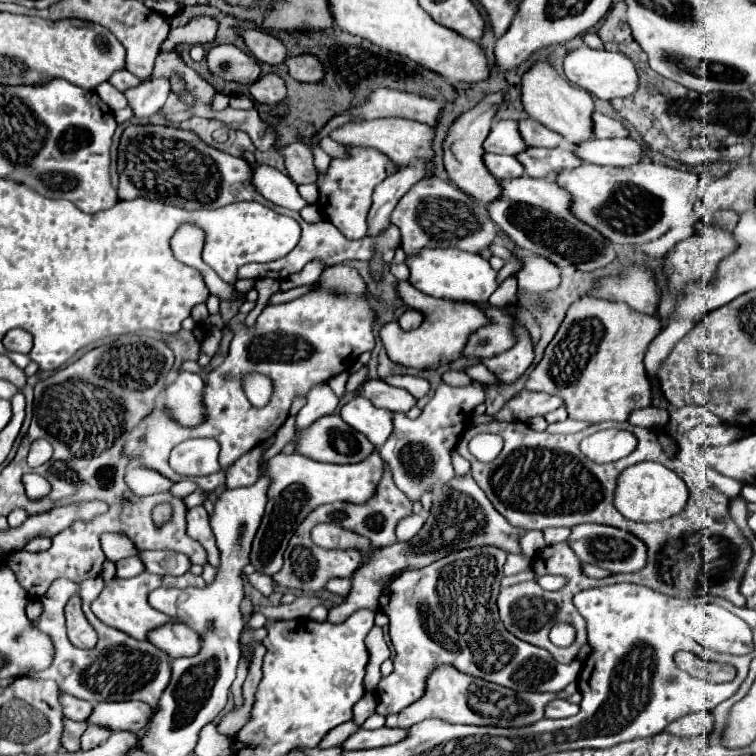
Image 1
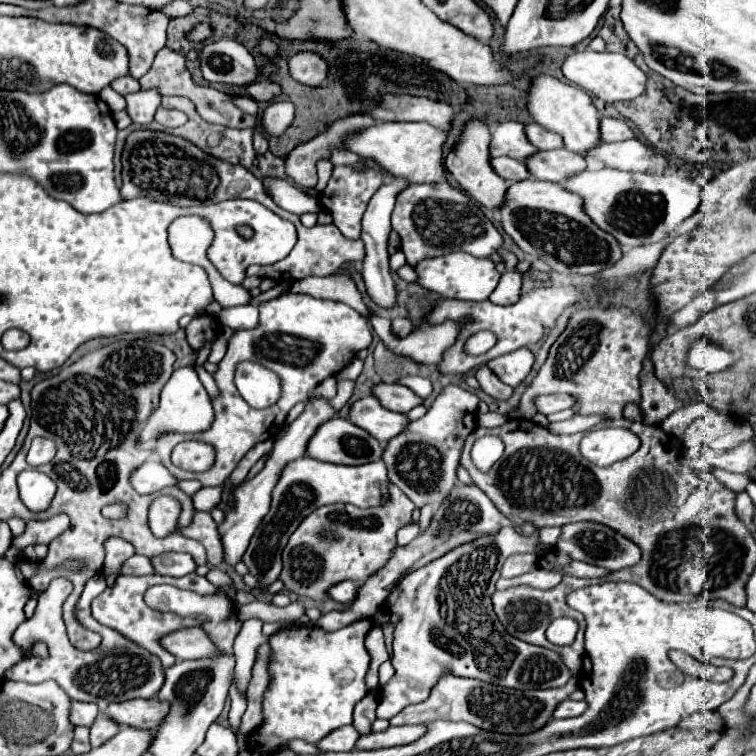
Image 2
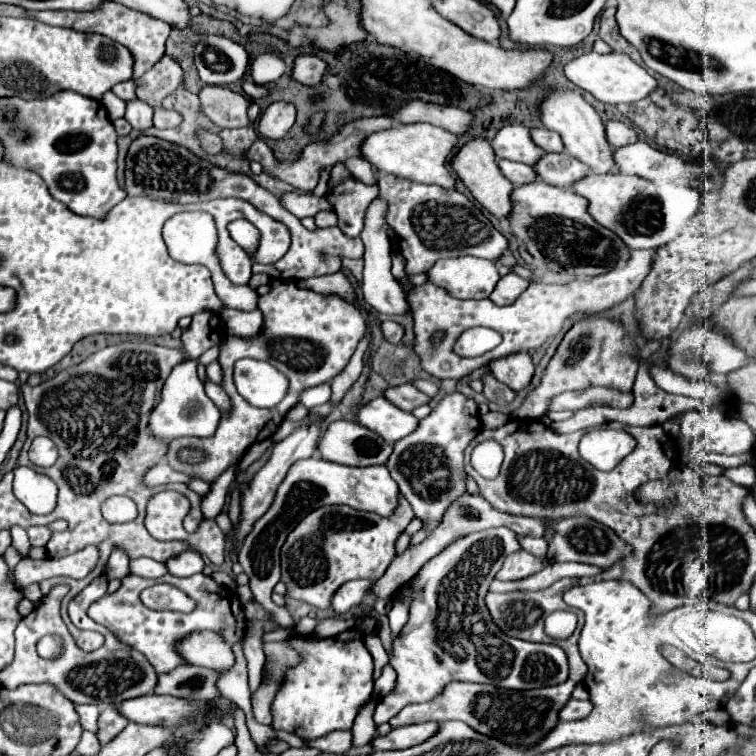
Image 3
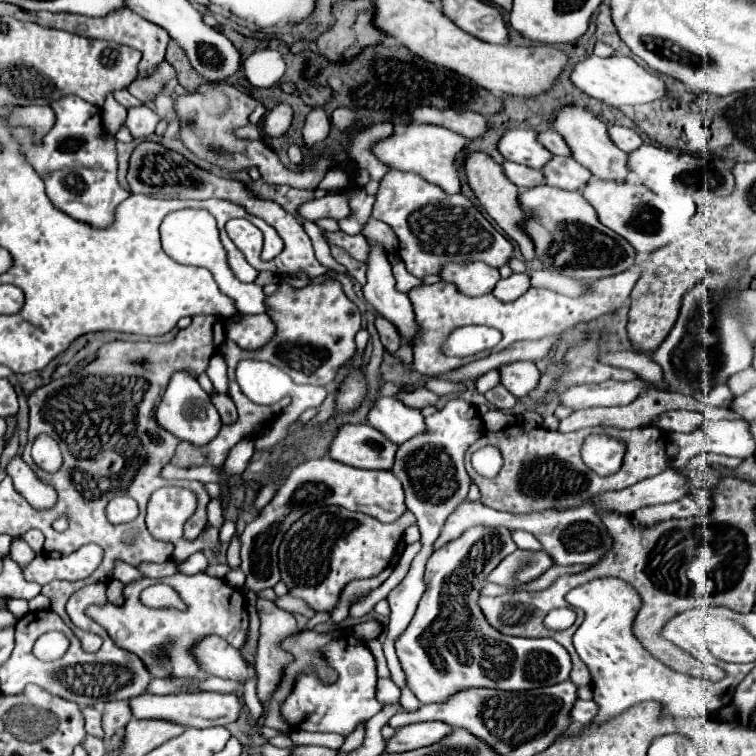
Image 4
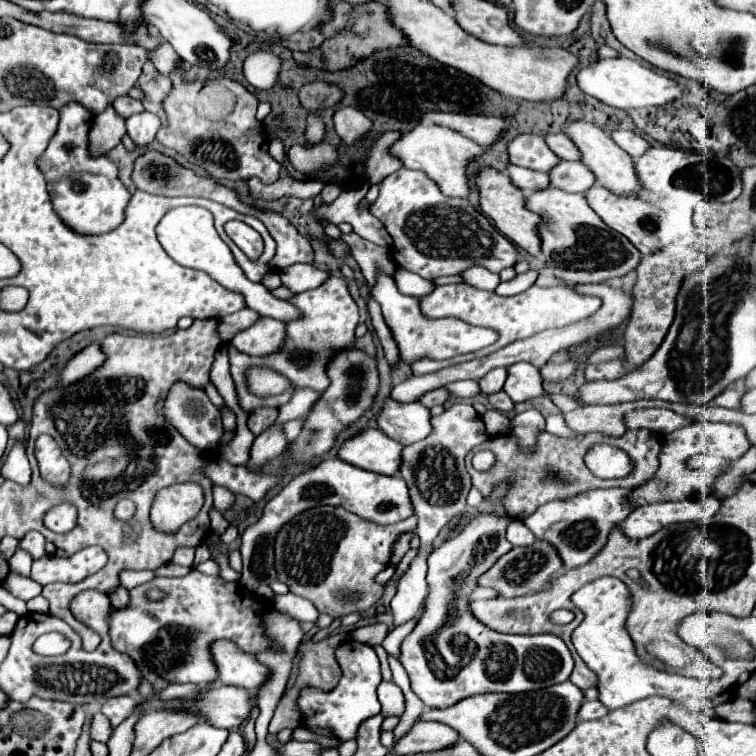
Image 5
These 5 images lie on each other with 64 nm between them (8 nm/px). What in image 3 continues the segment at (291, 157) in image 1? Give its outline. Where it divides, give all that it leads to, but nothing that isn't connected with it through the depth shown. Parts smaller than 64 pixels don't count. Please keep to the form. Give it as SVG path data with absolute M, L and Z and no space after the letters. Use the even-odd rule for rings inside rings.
M372 116L372 118L358 118L358 120L352 120L348 124L344 124L338 134L334 134L332 138L326 138L326 140L318 140L318 142L310 142L302 152L300 156L293 161L278 162L272 154L272 150L268 148L268 144L258 138L252 148L248 150L248 158L250 160L258 160L264 170L268 170L272 176L292 184L296 190L302 190L302 192L312 192L318 184L318 172L326 166L334 166L336 162L344 162L346 158L350 156L360 156L360 152L356 152L356 148L360 146L360 140L364 140L364 136L368 136L368 132L376 132L380 128L390 128L394 122L388 118L388 116Z

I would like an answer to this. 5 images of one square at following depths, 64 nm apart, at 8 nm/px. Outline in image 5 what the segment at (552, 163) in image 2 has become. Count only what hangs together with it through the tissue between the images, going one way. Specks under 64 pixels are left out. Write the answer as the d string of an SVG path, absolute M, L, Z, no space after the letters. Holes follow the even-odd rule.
M560 160L548 174L550 186L556 186L564 192L586 192L596 182L592 172L582 162Z

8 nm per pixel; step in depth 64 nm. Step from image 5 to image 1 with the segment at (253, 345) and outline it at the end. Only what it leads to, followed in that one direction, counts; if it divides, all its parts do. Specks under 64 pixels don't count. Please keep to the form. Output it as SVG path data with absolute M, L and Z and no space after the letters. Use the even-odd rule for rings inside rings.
M260 278L255 281L254 288L258 291L258 302L254 306L254 310L248 314L246 318L246 326L250 326L256 316L260 314L263 308L267 305L267 302L274 292L278 291L280 287L280 281L271 278Z

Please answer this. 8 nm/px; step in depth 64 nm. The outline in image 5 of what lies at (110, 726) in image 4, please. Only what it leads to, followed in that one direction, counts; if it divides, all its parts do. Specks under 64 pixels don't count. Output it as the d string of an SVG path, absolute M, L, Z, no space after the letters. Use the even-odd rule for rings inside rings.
M118 696L118 698L110 698L104 706L102 706L102 714L110 720L110 726L116 728L118 724L122 724L134 710L138 700L134 700L132 696Z

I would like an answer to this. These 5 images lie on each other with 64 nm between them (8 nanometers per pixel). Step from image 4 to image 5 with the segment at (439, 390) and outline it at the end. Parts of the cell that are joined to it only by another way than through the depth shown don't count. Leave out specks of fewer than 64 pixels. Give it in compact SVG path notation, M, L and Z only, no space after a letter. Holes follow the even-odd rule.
M462 380L462 382L452 382L452 384L446 384L442 386L446 390L450 390L450 394L458 396L458 398L472 398L476 394L480 394L480 388L478 388L478 382L472 382L472 380Z

